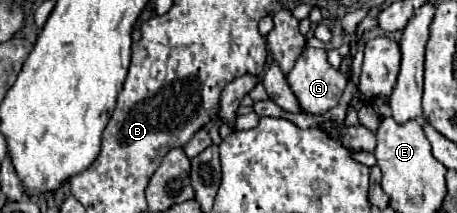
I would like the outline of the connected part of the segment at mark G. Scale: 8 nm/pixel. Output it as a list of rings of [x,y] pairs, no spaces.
[[[304,48],[304,52],[300,54],[292,72],[286,78],[288,78],[288,84],[294,92],[294,96],[298,98],[300,108],[306,114],[324,114],[330,108],[334,108],[342,96],[342,90],[346,88],[346,82],[348,82],[348,78],[340,70],[334,70],[328,64],[324,48]]]

